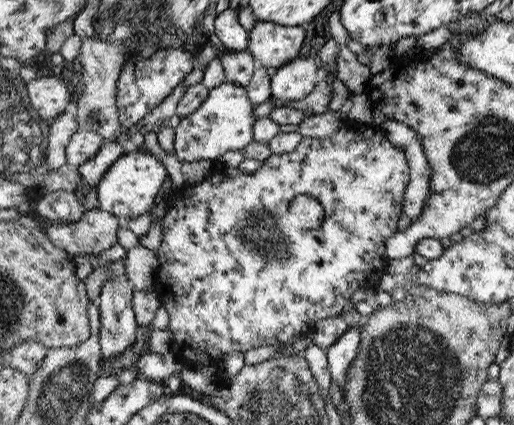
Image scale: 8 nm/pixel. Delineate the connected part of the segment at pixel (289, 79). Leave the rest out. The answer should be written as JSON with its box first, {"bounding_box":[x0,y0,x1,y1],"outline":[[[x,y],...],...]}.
{"bounding_box":[271,57,320,100],"outline":[[[296,57],[272,71],[271,92],[281,100],[300,100],[314,90],[320,76],[317,59]]]}

